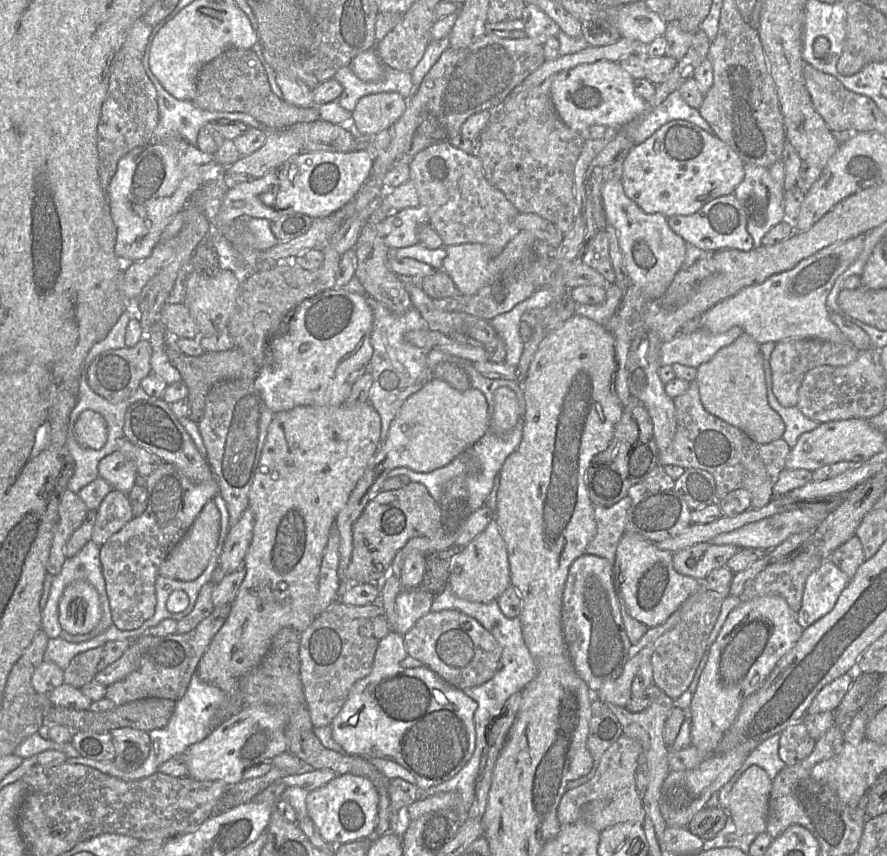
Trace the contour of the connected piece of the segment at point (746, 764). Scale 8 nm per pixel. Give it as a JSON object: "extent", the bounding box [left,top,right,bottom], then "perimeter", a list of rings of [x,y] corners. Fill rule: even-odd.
{"extent":[717,733,786,812],"perimeter":[[[777,733],[764,740],[753,751],[748,753],[738,771],[719,791],[717,791],[720,800],[720,808],[727,812],[729,793],[736,781],[750,766],[756,765],[763,768],[771,780],[773,780],[779,771],[786,766],[779,756],[779,741],[780,733]]]}

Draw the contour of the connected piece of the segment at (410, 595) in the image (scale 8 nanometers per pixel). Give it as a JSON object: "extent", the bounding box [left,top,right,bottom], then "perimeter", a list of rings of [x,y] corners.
{"extent":[394,587,434,635],"perimeter":[[[421,587],[402,589],[396,597],[397,621],[394,631],[404,635],[423,616],[431,612],[434,595]]]}

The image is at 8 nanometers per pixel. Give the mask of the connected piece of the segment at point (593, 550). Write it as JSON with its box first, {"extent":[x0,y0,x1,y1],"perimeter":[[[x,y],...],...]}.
{"extent":[585,496,632,564],"perimeter":[[[629,496],[610,507],[594,506],[596,532],[585,549],[586,554],[605,558],[614,564],[618,543],[625,533],[628,509],[632,503]]]}

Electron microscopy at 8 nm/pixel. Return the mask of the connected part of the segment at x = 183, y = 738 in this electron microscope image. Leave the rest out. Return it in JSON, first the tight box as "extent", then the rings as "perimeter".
{"extent":[67,673,226,781],"perimeter":[[[195,673],[184,696],[176,702],[175,710],[168,724],[161,729],[148,732],[150,737],[150,751],[144,763],[136,770],[131,772],[121,771],[114,763],[101,762],[84,757],[68,758],[67,763],[74,765],[84,765],[96,769],[104,774],[113,776],[124,781],[134,781],[149,777],[158,771],[158,768],[174,757],[184,754],[189,746],[204,740],[217,724],[217,716],[220,708],[226,700],[225,693],[215,685],[208,684],[201,680]]]}

